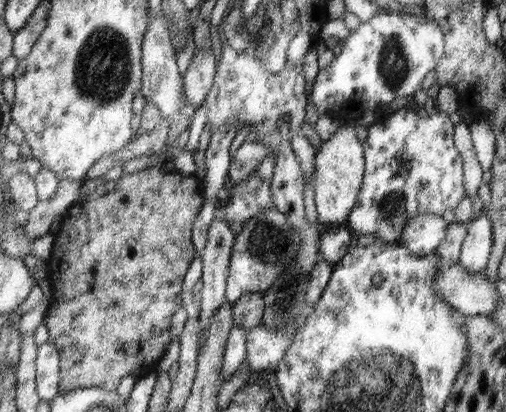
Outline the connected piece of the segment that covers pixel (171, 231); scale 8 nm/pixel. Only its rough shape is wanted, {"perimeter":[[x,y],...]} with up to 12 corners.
{"perimeter":[[159,165],[62,214],[60,391],[170,344],[205,188]]}

